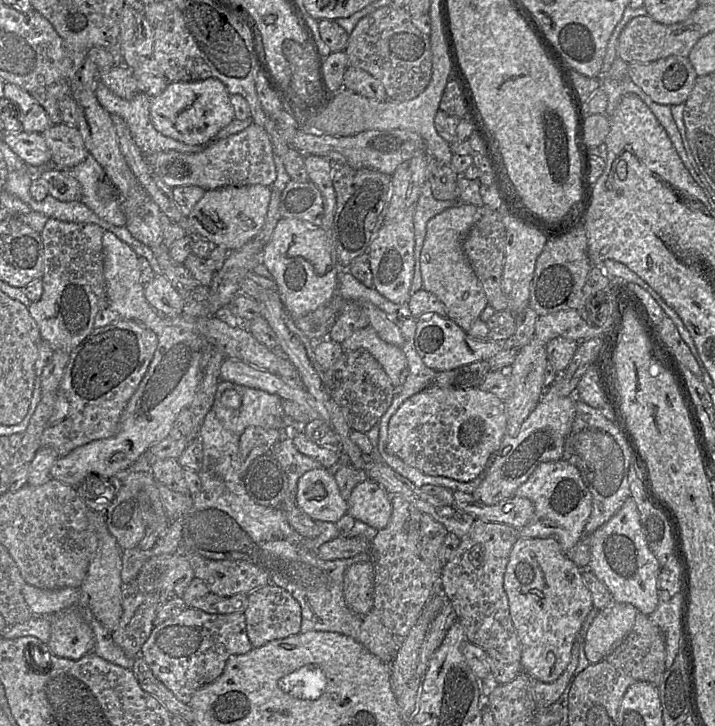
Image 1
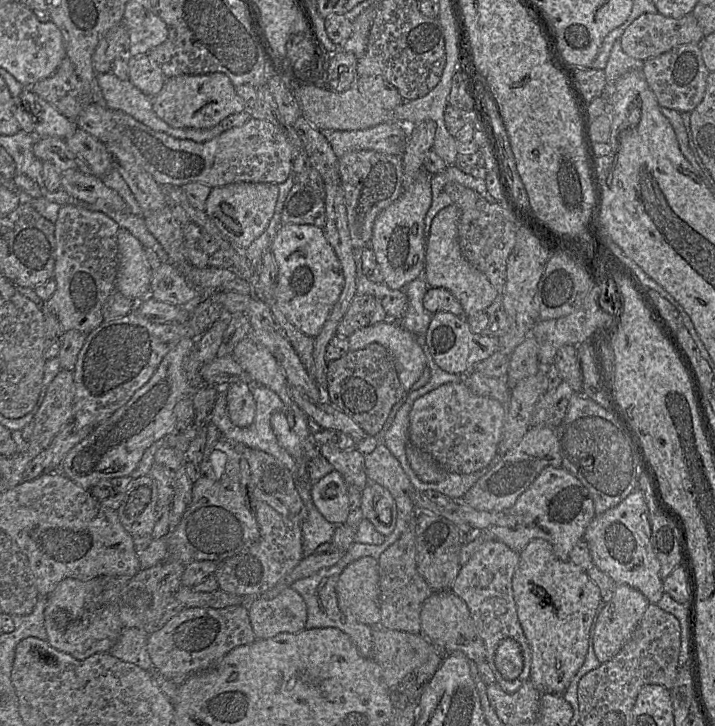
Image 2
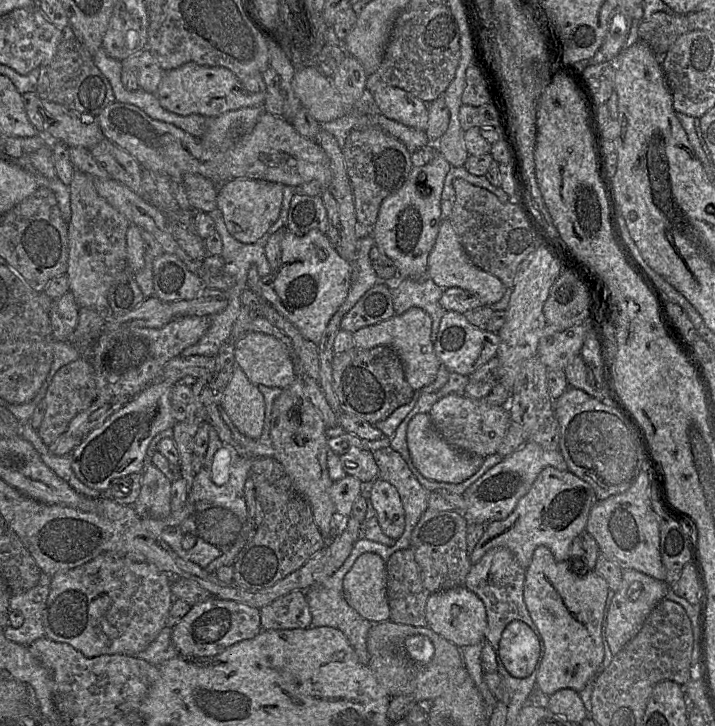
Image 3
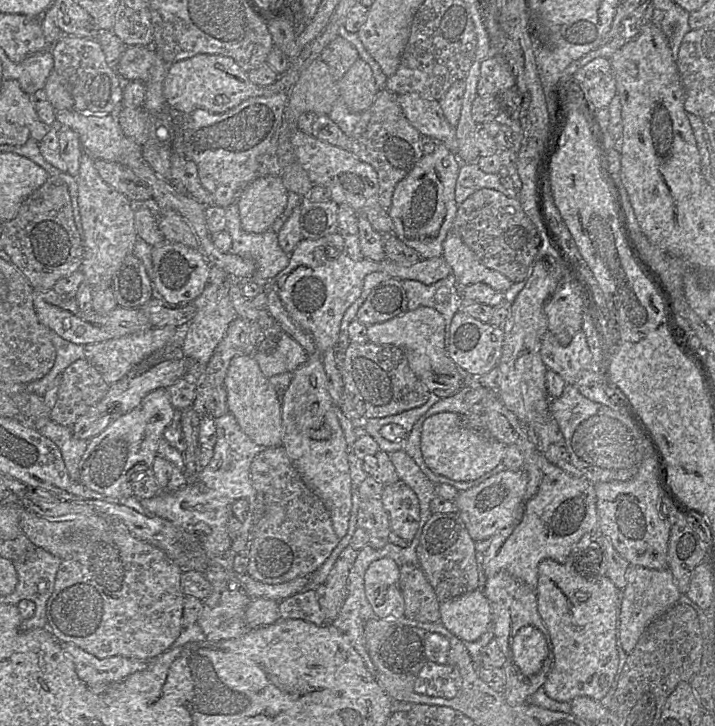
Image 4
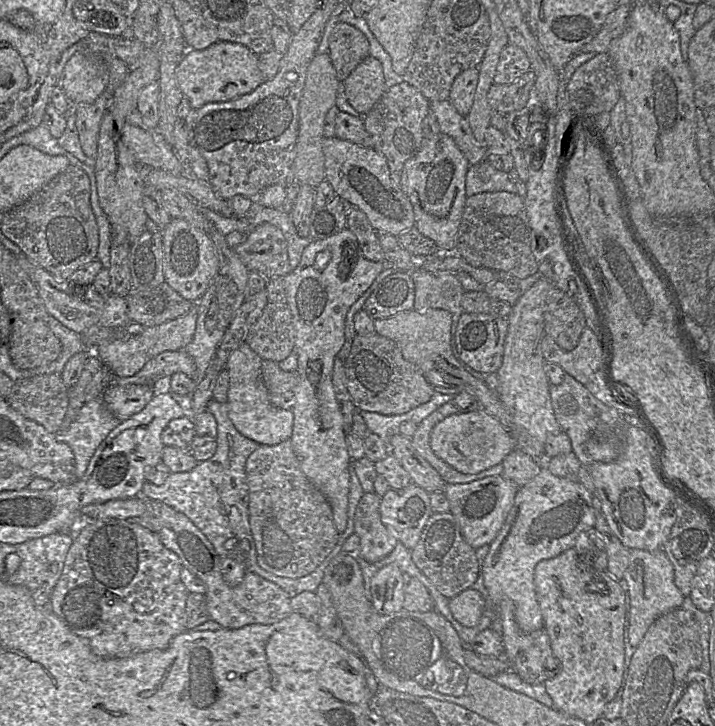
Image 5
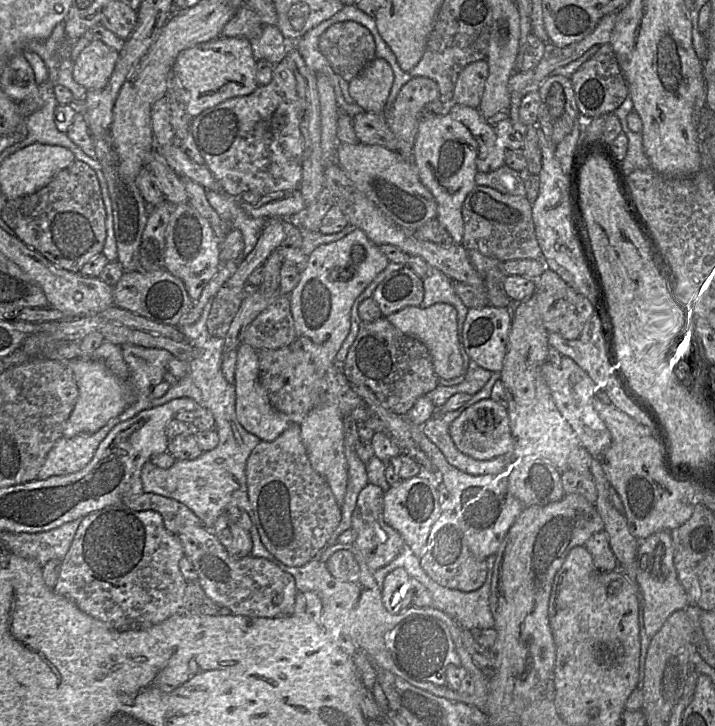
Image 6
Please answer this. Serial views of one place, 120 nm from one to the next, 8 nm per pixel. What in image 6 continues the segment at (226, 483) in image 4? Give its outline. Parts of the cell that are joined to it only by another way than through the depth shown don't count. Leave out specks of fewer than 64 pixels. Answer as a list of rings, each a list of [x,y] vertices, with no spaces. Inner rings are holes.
[[[219,405],[208,406],[215,419],[215,430],[219,437],[218,445],[210,451],[202,452],[194,460],[175,460],[174,464],[163,469],[146,462],[141,470],[141,480],[145,493],[155,493],[172,498],[186,505],[212,530],[218,517],[235,506],[245,511],[254,524],[254,512],[248,496],[246,463],[253,449],[261,439],[249,433],[237,420],[236,411]]]

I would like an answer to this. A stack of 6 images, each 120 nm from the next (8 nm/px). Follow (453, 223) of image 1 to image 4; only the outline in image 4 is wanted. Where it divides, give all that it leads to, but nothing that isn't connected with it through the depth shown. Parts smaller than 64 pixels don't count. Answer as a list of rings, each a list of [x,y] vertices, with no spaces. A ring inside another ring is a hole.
[[[449,231],[442,247],[442,257],[451,267],[451,274],[460,287],[484,283],[501,292],[510,288],[512,283],[509,279],[503,274],[484,266],[457,235]]]

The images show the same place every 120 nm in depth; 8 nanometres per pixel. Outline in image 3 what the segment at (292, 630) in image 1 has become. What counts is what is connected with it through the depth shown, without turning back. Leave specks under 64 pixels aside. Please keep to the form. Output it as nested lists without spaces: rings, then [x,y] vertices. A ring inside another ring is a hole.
[[[293,591],[260,609],[264,630],[309,628],[312,614],[305,591]]]

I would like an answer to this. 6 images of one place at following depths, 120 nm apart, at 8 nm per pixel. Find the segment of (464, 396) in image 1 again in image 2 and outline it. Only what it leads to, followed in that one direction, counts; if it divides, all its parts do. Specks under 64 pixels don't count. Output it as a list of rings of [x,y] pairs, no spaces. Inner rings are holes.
[[[462,382],[446,383],[418,398],[409,414],[409,441],[429,453],[447,472],[470,474],[486,467],[498,453],[506,405],[473,394]]]

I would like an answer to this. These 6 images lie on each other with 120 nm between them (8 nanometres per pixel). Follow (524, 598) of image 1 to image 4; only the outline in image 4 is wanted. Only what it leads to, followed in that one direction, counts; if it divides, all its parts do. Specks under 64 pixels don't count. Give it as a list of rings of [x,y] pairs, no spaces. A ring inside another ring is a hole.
[[[573,556],[569,557],[569,559],[565,563],[558,563],[552,559],[544,559],[538,564],[538,583],[536,588],[536,596],[537,596],[537,606],[538,612],[541,616],[543,623],[545,624],[551,638],[551,642],[553,645],[553,655],[554,655],[554,663],[553,666],[547,675],[547,678],[543,684],[543,688],[546,694],[556,700],[561,702],[571,702],[574,698],[580,696],[587,696],[593,698],[595,700],[601,700],[610,690],[616,674],[618,672],[619,666],[619,654],[617,649],[617,618],[618,618],[618,608],[621,606],[621,601],[623,598],[622,590],[620,590],[616,585],[605,575],[603,576],[594,576],[593,574],[587,574],[587,570],[583,570],[584,566],[581,568],[578,566],[577,561],[579,560]],[[582,591],[587,594],[587,599],[585,601],[579,601],[576,597],[576,593]]]

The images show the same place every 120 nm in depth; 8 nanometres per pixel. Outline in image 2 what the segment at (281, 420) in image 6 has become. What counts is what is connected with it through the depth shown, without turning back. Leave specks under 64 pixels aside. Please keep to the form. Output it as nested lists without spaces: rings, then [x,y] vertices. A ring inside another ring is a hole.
[[[234,382],[226,386],[226,407],[230,421],[237,427],[252,424],[256,413],[256,403],[251,386],[245,382]]]

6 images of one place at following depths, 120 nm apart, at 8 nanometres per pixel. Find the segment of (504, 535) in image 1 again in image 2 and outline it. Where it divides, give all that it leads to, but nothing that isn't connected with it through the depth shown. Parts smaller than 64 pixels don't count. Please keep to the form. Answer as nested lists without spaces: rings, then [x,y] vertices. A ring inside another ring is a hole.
[[[497,540],[485,541],[469,561],[462,565],[450,590],[459,596],[468,606],[476,631],[485,644],[486,661],[496,682],[507,693],[516,692],[523,682],[530,678],[532,661],[531,648],[524,635],[517,615],[512,579],[518,566],[520,555],[505,543]],[[512,638],[517,641],[523,654],[523,670],[518,678],[508,680],[502,676],[496,666],[496,651],[502,640]]]

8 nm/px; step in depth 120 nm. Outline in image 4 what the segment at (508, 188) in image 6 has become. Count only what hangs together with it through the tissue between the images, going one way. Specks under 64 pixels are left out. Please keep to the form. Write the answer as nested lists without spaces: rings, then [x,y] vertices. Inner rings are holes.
[[[462,163],[455,184],[456,203],[462,203],[471,194],[483,188],[493,189],[509,198],[518,199],[518,192],[502,186],[500,178],[498,173],[483,172],[476,163]]]

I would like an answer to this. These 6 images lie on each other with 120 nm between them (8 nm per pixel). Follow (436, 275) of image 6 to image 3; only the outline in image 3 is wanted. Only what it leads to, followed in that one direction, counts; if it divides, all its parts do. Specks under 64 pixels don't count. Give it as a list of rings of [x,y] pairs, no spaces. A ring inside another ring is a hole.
[[[404,278],[400,279],[392,289],[393,307],[395,315],[400,315],[412,307],[423,309],[432,320],[431,338],[437,337],[441,318],[446,310],[439,304],[444,289],[430,278],[423,280]]]

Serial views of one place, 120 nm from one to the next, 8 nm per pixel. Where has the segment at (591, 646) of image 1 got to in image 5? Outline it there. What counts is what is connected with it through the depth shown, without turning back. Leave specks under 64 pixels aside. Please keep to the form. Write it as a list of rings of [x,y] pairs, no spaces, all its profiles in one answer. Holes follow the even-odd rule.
[[[631,549],[630,561],[624,574],[628,586],[627,592],[627,627],[631,646],[637,647],[647,630],[660,616],[682,607],[685,596],[675,584],[674,568],[663,550],[649,552]]]

